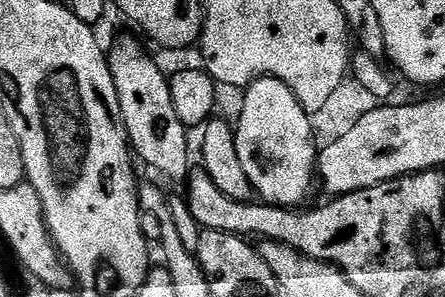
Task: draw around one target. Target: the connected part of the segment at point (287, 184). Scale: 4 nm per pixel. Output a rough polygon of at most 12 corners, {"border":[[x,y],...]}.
{"border":[[284,82],[245,89],[240,166],[265,203],[316,184],[311,117]]}

